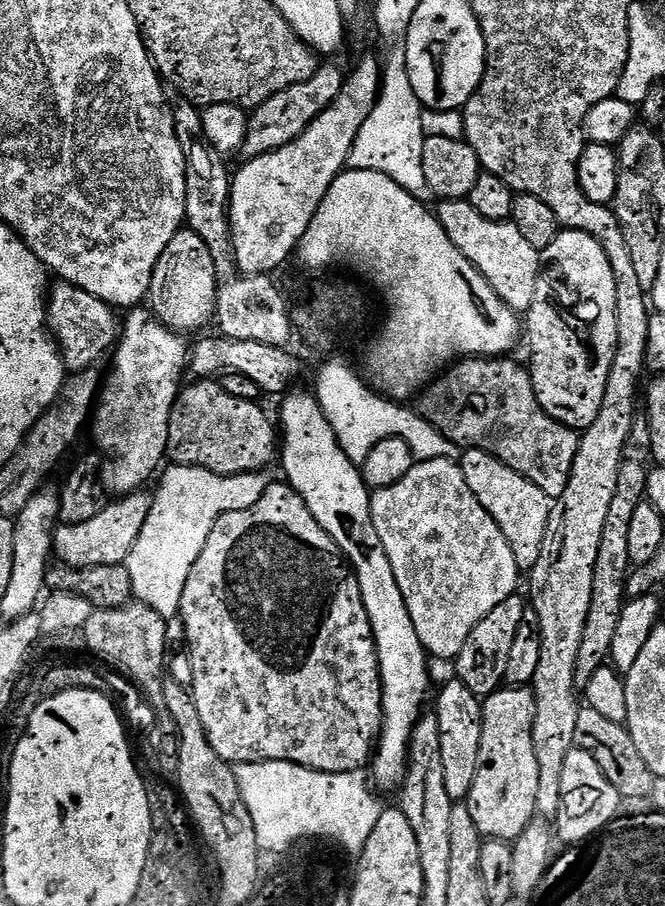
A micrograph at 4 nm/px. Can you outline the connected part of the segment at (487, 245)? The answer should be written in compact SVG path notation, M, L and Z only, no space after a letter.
M468 199L440 200L439 207L435 209L436 218L442 230L454 242L456 249L480 271L482 278L490 282L494 294L505 306L517 314L527 314L534 302L534 290L538 290L540 277L540 252L514 226L511 222L498 220L484 220L478 210Z

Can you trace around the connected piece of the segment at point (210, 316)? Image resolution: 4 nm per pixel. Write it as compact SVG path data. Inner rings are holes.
M185 226L180 229L178 234L174 234L174 238L170 238L170 246L166 246L162 258L158 258L158 266L154 266L152 285L148 291L150 311L161 324L174 332L181 334L196 332L199 328L206 327L208 323L210 325L213 323L216 315L217 287L214 258L210 254L210 250L206 250L206 242L202 242L202 238L198 238L198 234L194 234Z

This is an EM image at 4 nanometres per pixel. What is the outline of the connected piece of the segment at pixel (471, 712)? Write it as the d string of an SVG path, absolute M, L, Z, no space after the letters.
M455 678L440 692L434 714L438 718L438 730L442 734L442 771L446 777L446 794L453 802L467 801L470 786L474 786L474 774L478 774L478 750L482 746L484 705L462 681Z

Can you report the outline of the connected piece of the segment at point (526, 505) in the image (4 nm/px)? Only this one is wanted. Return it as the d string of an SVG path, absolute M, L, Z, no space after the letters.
M481 448L467 449L458 463L466 478L466 486L474 490L474 498L486 506L490 518L494 518L502 534L506 534L506 542L510 542L510 550L514 550L516 565L522 570L530 570L538 562L538 554L542 554L542 538L546 538L546 526L552 513L549 496L534 486L534 482L510 470L510 466Z

